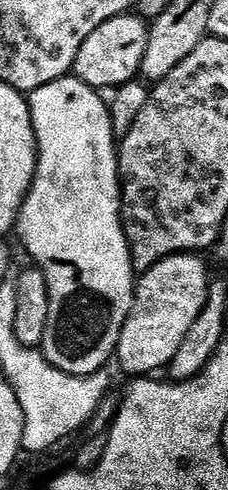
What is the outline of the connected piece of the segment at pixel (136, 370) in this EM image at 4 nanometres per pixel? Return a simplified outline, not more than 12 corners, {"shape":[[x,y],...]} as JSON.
{"shape":[[205,257],[141,271],[116,362],[169,367],[206,306]]}

